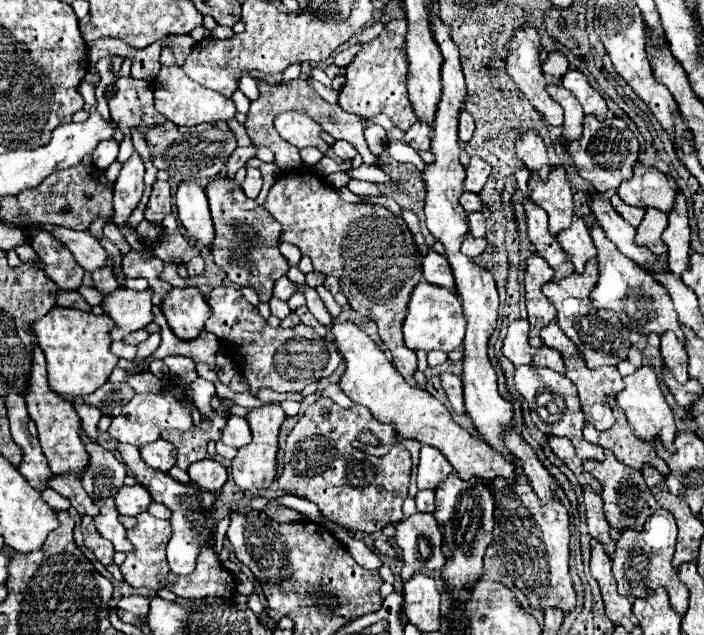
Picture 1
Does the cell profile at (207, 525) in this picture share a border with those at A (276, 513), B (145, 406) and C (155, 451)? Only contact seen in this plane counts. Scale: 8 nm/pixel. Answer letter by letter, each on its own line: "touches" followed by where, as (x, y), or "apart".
A: apart
B: touches (129, 443)
C: touches (150, 465)

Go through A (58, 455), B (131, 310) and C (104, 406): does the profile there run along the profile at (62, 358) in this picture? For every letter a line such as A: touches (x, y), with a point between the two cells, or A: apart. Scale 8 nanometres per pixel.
A: touches (46, 373)
B: touches (114, 325)
C: touches (97, 389)

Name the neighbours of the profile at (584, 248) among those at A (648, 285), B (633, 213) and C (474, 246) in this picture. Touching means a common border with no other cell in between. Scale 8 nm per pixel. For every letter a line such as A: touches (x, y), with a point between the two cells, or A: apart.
A: touches (593, 243)
B: apart
C: apart

